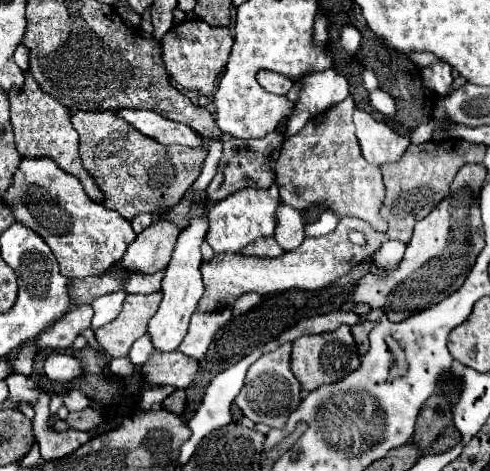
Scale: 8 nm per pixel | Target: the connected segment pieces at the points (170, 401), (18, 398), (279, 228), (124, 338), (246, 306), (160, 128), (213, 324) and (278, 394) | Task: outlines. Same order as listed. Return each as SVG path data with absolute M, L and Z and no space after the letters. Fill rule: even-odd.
M173 390L169 398L163 400L163 408L173 414L181 414L185 408L185 390Z
M17 372L9 374L9 390L11 390L9 402L13 404L13 408L17 406L17 402L29 402L33 406L39 398L39 388L33 384L33 380Z
M281 204L275 212L275 240L285 252L289 252L295 250L303 242L303 238L301 214L295 208Z
M153 292L147 296L143 294L127 296L119 316L95 332L99 344L113 358L127 356L131 344L147 332L147 322L151 320L151 314L155 314L161 296L163 296L161 292Z
M243 294L243 296L233 304L233 316L239 316L239 314L249 312L249 310L255 308L259 302L261 302L261 296L259 296L259 294Z
M121 110L119 116L133 124L141 134L157 140L159 144L183 144L203 146L203 138L185 124L173 122L151 110Z
M231 308L219 310L219 312L195 312L191 316L191 324L189 324L189 334L185 336L183 344L179 346L179 350L195 360L201 360L213 340L213 336L229 322L231 318Z
M281 344L277 350L263 354L245 376L245 386L237 394L235 402L241 408L243 416L247 416L253 422L269 424L271 428L283 426L287 422L289 414L299 406L301 402L301 386L295 374L291 372L291 344Z

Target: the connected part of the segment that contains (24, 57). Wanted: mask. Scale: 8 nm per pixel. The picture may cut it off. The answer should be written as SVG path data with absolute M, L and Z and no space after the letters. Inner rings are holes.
M19 44L19 46L15 48L15 52L13 52L13 60L15 60L15 64L17 64L21 70L27 70L27 66L29 66L29 50L27 50L23 44Z

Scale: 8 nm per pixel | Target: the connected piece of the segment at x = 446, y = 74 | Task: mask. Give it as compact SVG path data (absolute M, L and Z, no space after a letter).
M437 62L431 64L427 68L423 68L423 84L427 88L431 88L437 96L445 96L451 90L453 84L453 76L451 76L451 66L445 62Z

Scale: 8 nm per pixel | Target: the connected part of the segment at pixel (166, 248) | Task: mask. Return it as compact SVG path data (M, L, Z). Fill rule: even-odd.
M157 220L147 226L127 248L121 268L129 272L155 274L167 268L171 254L175 250L175 242L181 234L181 226L169 220Z

